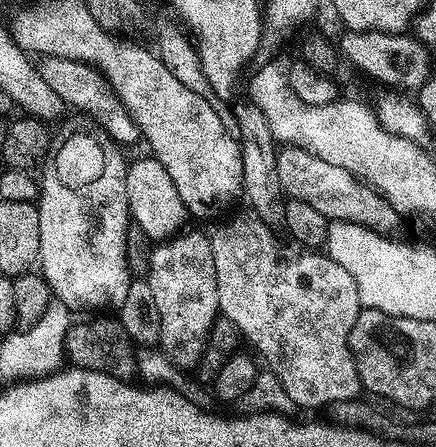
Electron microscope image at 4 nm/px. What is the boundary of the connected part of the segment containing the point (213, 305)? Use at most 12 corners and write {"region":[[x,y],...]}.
{"region":[[211,239],[153,247],[160,351],[200,361],[220,307]]}

